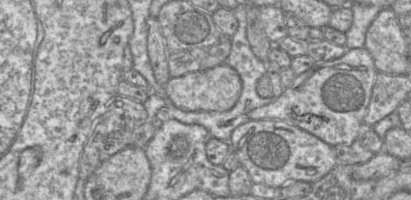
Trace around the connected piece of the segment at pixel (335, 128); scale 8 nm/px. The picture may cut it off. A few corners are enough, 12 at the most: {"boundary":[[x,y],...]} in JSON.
{"boundary":[[366,48],[315,62],[250,120],[356,141],[378,71]]}

